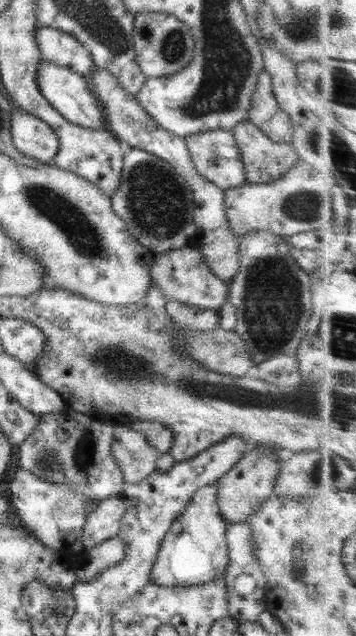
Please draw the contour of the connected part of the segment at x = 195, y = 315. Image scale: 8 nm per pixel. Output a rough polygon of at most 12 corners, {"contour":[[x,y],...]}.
{"contour":[[167,301],[173,324],[206,331],[219,326],[220,315],[179,301]]}

